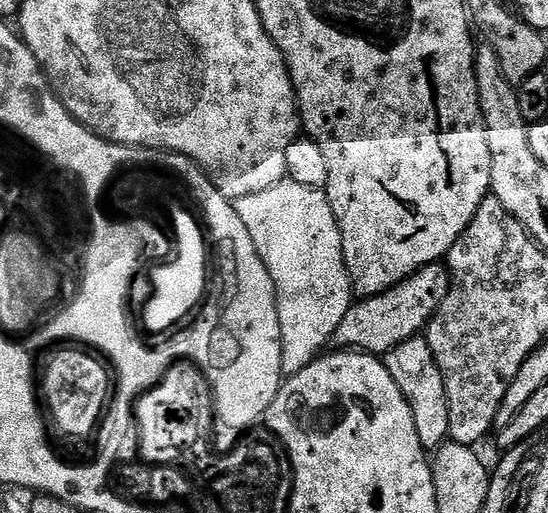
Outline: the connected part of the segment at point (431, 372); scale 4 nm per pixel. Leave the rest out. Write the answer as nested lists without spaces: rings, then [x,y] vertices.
[[[427,336],[411,337],[406,339],[406,343],[398,343],[398,347],[383,354],[382,360],[386,371],[390,371],[394,383],[398,383],[402,395],[408,401],[410,411],[414,415],[414,427],[418,431],[418,439],[425,450],[439,449],[445,441],[449,440],[450,411],[446,399],[444,376],[430,351]]]

